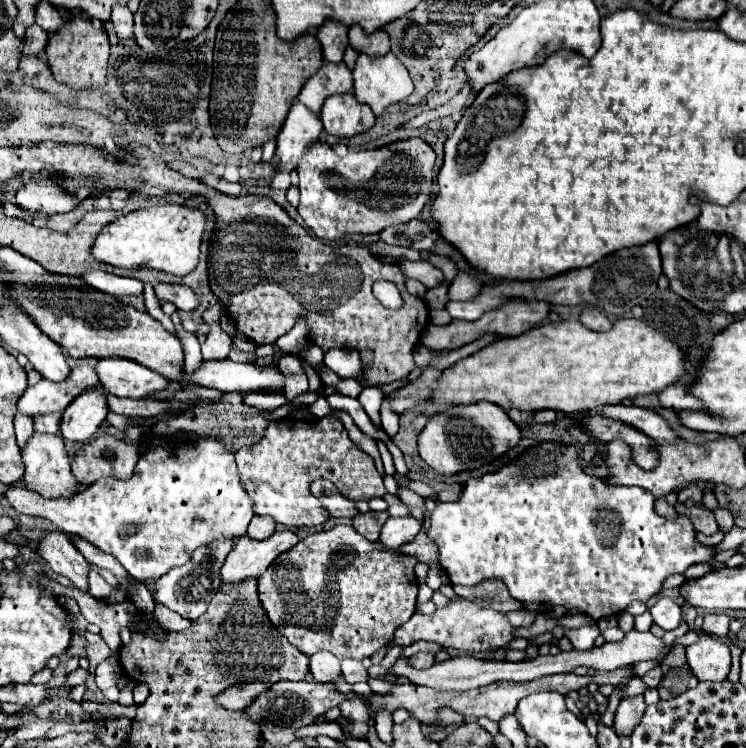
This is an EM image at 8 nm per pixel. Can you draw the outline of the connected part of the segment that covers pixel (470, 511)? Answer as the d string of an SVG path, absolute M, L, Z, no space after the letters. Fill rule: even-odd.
M544 441L544 443L538 443L538 445L530 447L530 449L526 449L516 461L506 463L504 467L500 467L494 473L486 473L486 475L482 475L478 479L476 477L468 479L464 483L464 487L462 487L462 493L460 493L458 501L438 503L436 505L436 509L428 517L426 535L438 547L440 565L448 573L448 579L450 579L452 585L478 585L478 583L482 583L486 579L500 579L508 587L510 595L524 605L524 609L530 609L530 611L536 611L536 613L548 613L552 607L564 605L564 607L576 609L576 611L580 611L584 615L590 615L592 619L604 619L604 617L618 615L634 599L646 603L652 595L656 595L662 589L662 583L670 575L684 573L688 567L692 567L696 563L706 563L716 553L714 547L708 547L708 545L698 541L698 531L696 531L696 527L694 527L694 523L692 523L692 519L688 515L676 515L674 519L658 515L654 511L654 497L652 497L652 493L648 493L646 489L640 489L640 487L608 485L604 479L584 473L584 469L582 469L582 451L576 445L554 443L554 441Z

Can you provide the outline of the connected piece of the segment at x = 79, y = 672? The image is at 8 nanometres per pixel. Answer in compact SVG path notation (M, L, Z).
M78 667L72 673L70 673L64 682L65 687L75 687L77 685L83 684L88 677L88 672L85 669Z

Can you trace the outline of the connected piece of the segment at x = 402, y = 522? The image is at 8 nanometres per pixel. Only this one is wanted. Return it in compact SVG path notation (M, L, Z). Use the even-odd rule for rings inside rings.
M412 515L408 517L390 517L380 533L380 541L388 547L388 549L396 549L404 543L410 543L422 529L422 519L416 519Z

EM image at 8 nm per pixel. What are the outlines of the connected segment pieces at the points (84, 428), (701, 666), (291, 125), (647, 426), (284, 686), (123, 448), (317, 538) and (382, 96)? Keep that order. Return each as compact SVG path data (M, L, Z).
M98 385L98 387L86 389L64 411L60 435L76 443L86 443L98 431L108 411L110 409L108 409L106 393L102 387Z
M698 631L698 641L686 647L686 659L698 681L724 681L730 671L728 645L706 631Z
M296 101L280 131L282 135L276 137L276 169L292 171L300 163L300 157L306 153L306 149L320 139L324 129L320 115L312 113L310 109L304 109L304 105Z
M602 405L600 407L600 415L622 421L642 433L646 433L648 437L652 437L658 443L664 441L676 441L678 437L672 433L672 429L668 427L668 423L654 411L650 409L642 409L642 407L626 407L626 405Z
M278 681L274 683L266 693L262 693L250 707L246 707L246 711L250 713L250 717L258 723L260 719L268 719L278 727L302 727L302 725L310 725L318 715L324 715L328 709L338 707L342 703L344 695L336 691L336 687L332 683L306 683L306 681Z
M100 435L96 437L92 443L86 443L78 449L78 457L72 463L72 473L76 477L76 481L92 485L96 483L100 477L130 477L136 463L138 463L138 445L136 443L128 443L124 439L118 439L114 435Z
M336 525L330 531L310 533L290 551L282 553L264 571L264 577L258 579L258 595L276 629L304 655L324 649L338 659L352 657L362 661L392 643L394 631L414 615L418 597L414 565L414 557L380 551L376 543L360 537L352 525Z
M392 51L386 53L384 57L368 57L366 53L360 53L352 73L354 73L354 95L356 95L356 99L360 103L368 103L376 115L380 115L384 111L384 107L406 99L414 91L408 69L402 65L402 61Z

